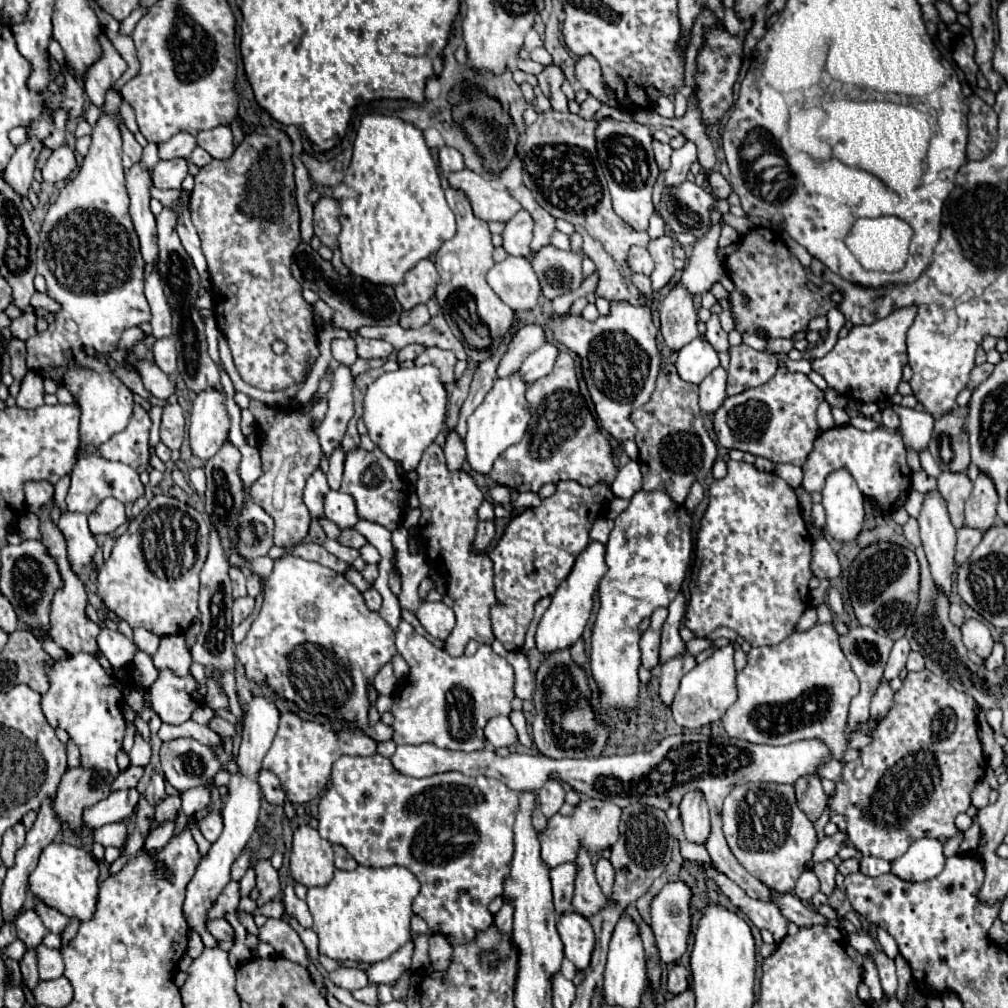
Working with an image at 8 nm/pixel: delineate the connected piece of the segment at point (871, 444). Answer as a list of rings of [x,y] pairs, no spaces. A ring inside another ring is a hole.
[[[842,425],[842,427],[832,427],[828,431],[822,431],[822,435],[814,443],[814,451],[802,465],[804,471],[802,487],[808,493],[822,491],[826,477],[834,469],[848,469],[850,475],[856,479],[862,495],[874,501],[878,511],[886,519],[906,503],[910,491],[910,479],[912,479],[912,471],[906,463],[906,449],[900,435],[890,433],[884,427],[878,427],[870,433],[860,431],[852,425]]]

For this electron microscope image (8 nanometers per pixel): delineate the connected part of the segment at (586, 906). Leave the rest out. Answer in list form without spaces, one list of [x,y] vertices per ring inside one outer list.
[[[584,849],[578,851],[576,863],[580,865],[580,873],[576,877],[576,891],[574,891],[572,905],[576,913],[582,913],[582,917],[590,919],[594,913],[598,913],[598,909],[602,909],[602,905],[606,905],[606,897],[598,889],[590,855]]]

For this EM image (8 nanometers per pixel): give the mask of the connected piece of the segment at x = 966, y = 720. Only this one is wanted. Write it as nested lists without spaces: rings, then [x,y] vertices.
[[[922,669],[906,675],[904,687],[894,693],[892,707],[886,717],[878,719],[874,727],[868,727],[866,721],[856,725],[856,733],[866,733],[872,741],[860,749],[858,759],[842,767],[842,779],[836,781],[834,795],[826,797],[826,805],[830,809],[830,817],[842,815],[846,819],[846,833],[862,855],[876,855],[886,861],[894,861],[904,855],[916,839],[934,837],[946,841],[956,835],[958,829],[954,827],[954,817],[968,809],[970,791],[986,771],[986,759],[978,741],[972,707],[974,699],[970,695],[954,689],[946,679],[930,673],[928,669]]]

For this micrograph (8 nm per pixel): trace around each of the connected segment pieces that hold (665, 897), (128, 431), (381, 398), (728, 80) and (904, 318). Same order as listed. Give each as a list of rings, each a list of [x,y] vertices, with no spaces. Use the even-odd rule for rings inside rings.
[[[670,881],[662,887],[662,891],[650,901],[650,927],[656,935],[656,943],[660,949],[660,959],[666,965],[672,965],[680,961],[680,957],[688,949],[690,939],[690,901],[692,901],[692,889],[684,881]]]
[[[136,403],[134,413],[128,421],[128,427],[122,433],[110,437],[110,441],[98,445],[98,449],[90,449],[90,453],[98,453],[110,461],[120,461],[130,465],[132,469],[140,469],[148,465],[148,431],[150,431],[150,417],[146,409]]]
[[[434,365],[398,369],[378,377],[366,391],[364,397],[364,423],[368,437],[376,447],[394,461],[402,461],[404,471],[416,469],[424,449],[434,443],[438,433],[444,429],[446,417],[446,389],[438,379]]]
[[[726,29],[708,31],[704,49],[700,51],[698,59],[698,77],[696,77],[696,95],[700,101],[704,123],[716,123],[726,109],[732,105],[732,87],[738,79],[738,71],[742,67],[742,37],[732,37]]]
[[[906,307],[872,325],[852,327],[844,339],[836,341],[834,349],[826,357],[812,361],[812,369],[820,373],[830,387],[848,395],[848,399],[856,399],[860,403],[878,403],[890,399],[896,393],[896,387],[902,379],[902,369],[908,363],[906,331],[910,329],[914,315],[916,309]]]

